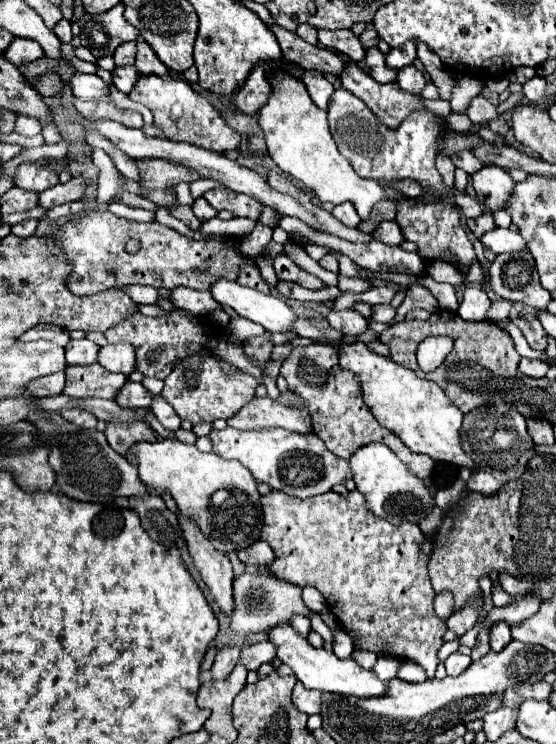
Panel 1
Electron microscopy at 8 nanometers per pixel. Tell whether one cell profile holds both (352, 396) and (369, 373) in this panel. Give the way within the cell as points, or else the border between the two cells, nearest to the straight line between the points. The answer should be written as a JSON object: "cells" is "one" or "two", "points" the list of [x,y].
{"cells":"two","points":[[338,347],[339,363],[345,369],[360,377],[362,396],[366,406],[370,408],[376,420],[382,426],[394,432],[411,450]]}

